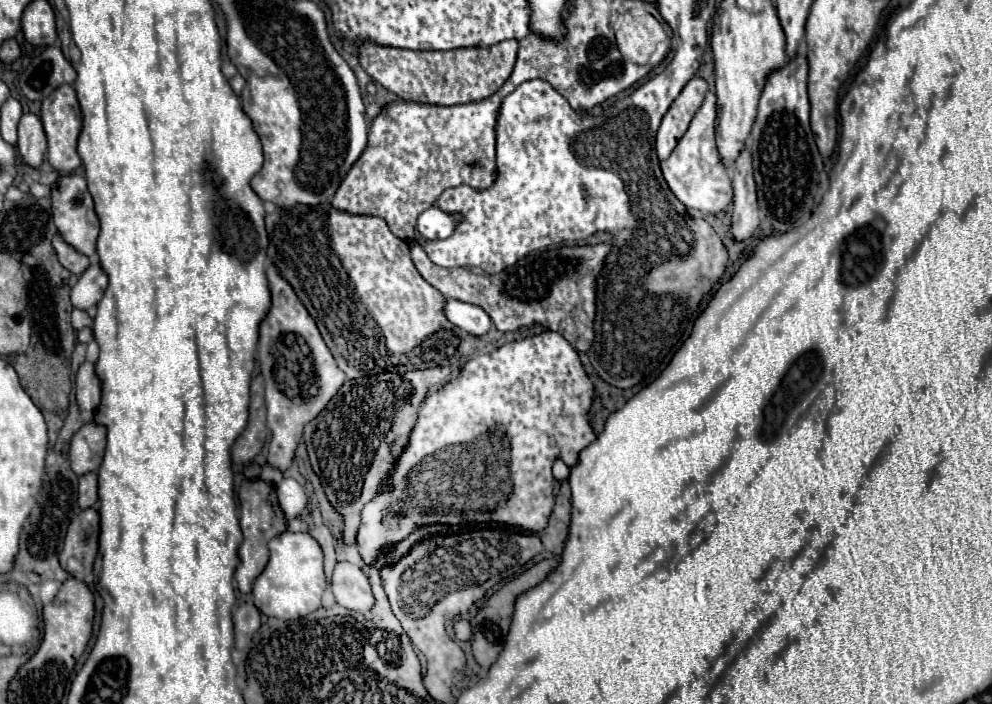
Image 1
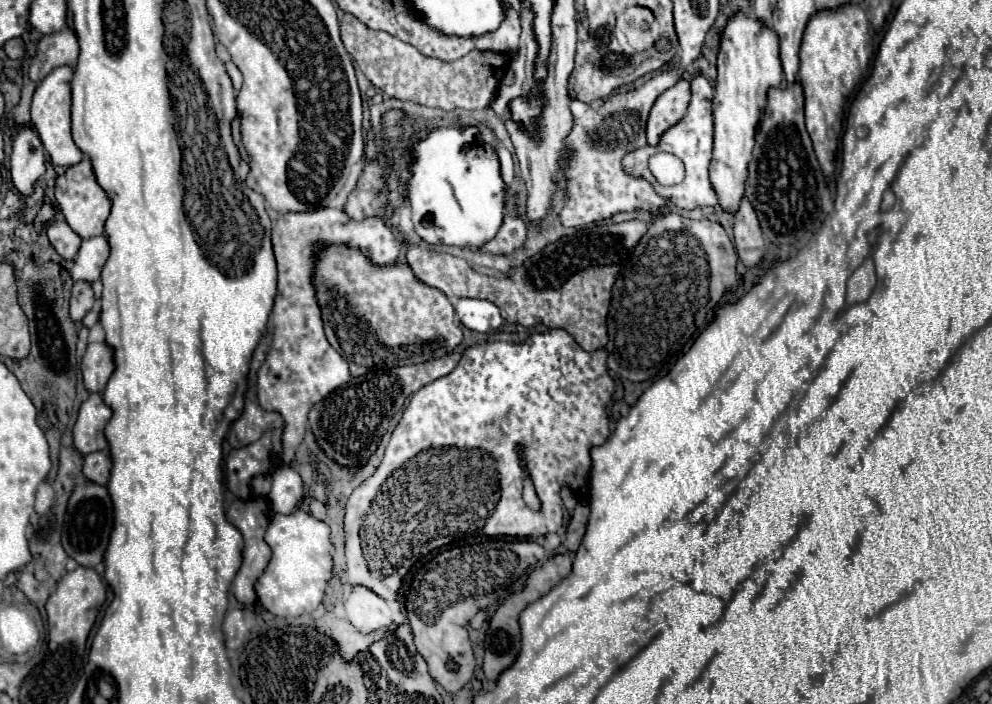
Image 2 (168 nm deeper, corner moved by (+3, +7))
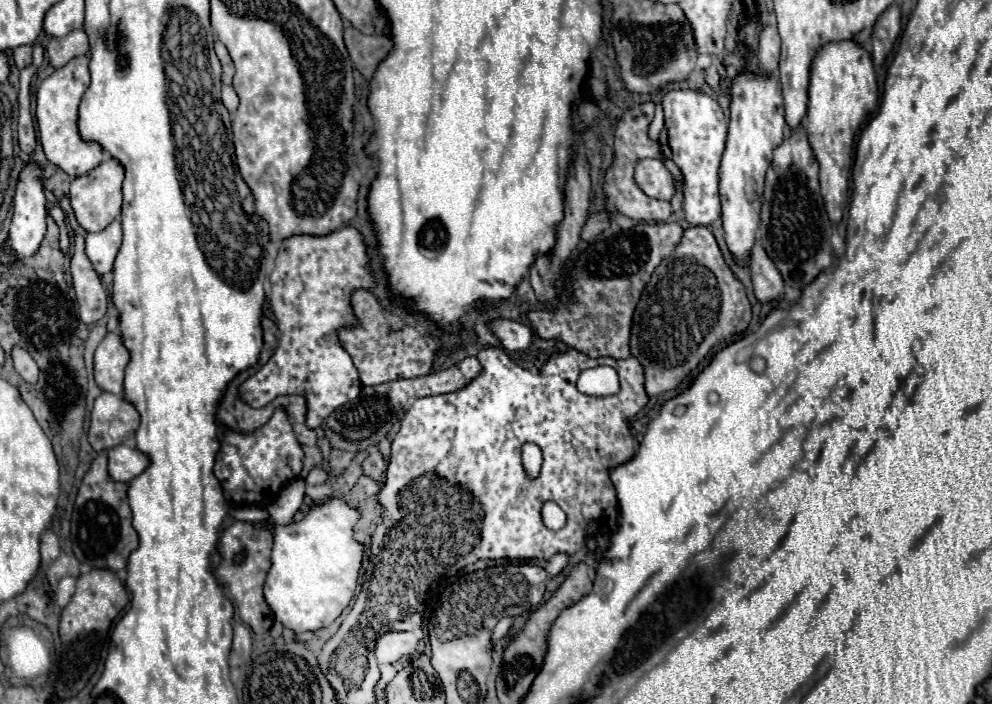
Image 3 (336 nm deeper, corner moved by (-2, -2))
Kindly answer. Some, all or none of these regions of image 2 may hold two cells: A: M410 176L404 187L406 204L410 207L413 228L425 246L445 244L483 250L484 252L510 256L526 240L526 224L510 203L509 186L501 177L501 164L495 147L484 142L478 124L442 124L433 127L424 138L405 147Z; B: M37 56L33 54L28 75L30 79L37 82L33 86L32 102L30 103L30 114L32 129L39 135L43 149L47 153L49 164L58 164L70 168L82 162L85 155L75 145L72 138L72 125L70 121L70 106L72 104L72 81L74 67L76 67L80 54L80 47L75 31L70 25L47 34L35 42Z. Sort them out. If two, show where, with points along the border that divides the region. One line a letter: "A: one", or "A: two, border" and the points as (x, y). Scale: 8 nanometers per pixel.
A: two, border (509, 202), (505, 207), (505, 213), (498, 232), (481, 249)
B: two, border (73, 67), (65, 64), (55, 67), (38, 83)

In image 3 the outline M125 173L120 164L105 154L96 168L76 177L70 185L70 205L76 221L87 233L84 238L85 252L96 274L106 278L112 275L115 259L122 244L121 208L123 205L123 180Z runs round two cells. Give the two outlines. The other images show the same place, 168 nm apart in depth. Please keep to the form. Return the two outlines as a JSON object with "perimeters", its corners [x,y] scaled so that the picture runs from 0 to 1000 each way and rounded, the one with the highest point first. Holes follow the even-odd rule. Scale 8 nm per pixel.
{"perimeters":[[[[106,219],[97,239],[77,251],[71,263],[71,291],[73,293],[77,314],[87,331],[100,331],[105,328],[113,314],[122,307],[124,291],[124,256],[126,246],[121,233],[110,219]]],[[[121,310],[113,314],[105,328],[88,331],[85,338],[86,358],[97,389],[107,395],[113,391],[116,368],[123,347],[124,330]]]]}

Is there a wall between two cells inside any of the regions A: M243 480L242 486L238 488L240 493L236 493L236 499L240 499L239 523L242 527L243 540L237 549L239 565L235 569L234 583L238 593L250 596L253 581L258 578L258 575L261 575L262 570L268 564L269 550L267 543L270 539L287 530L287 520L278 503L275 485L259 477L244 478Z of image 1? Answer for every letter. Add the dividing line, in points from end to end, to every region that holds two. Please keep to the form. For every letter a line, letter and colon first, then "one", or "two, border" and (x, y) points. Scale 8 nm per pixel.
A: one

